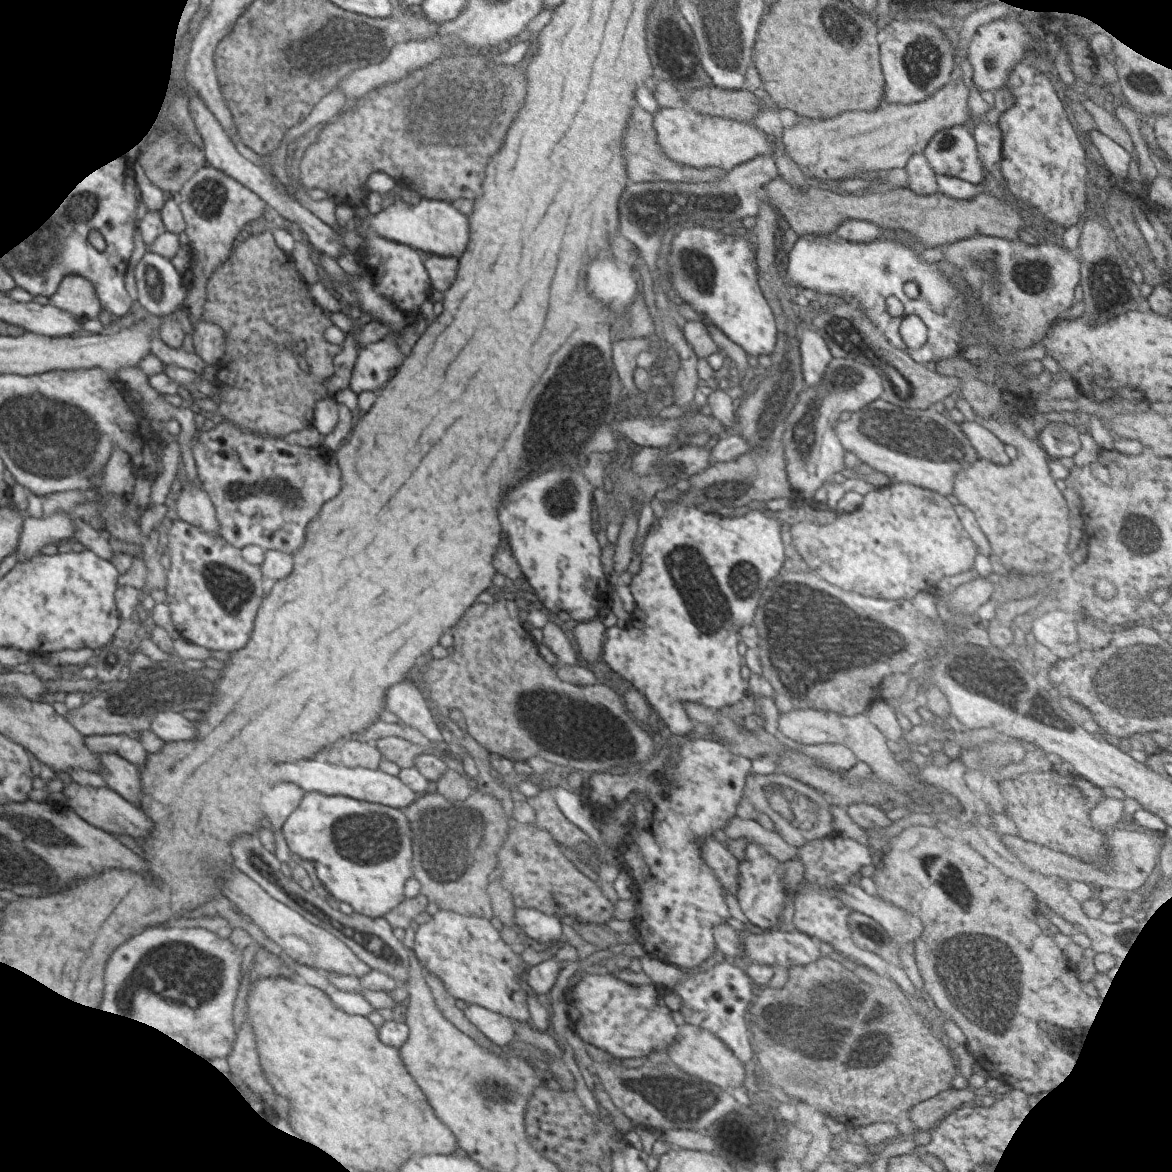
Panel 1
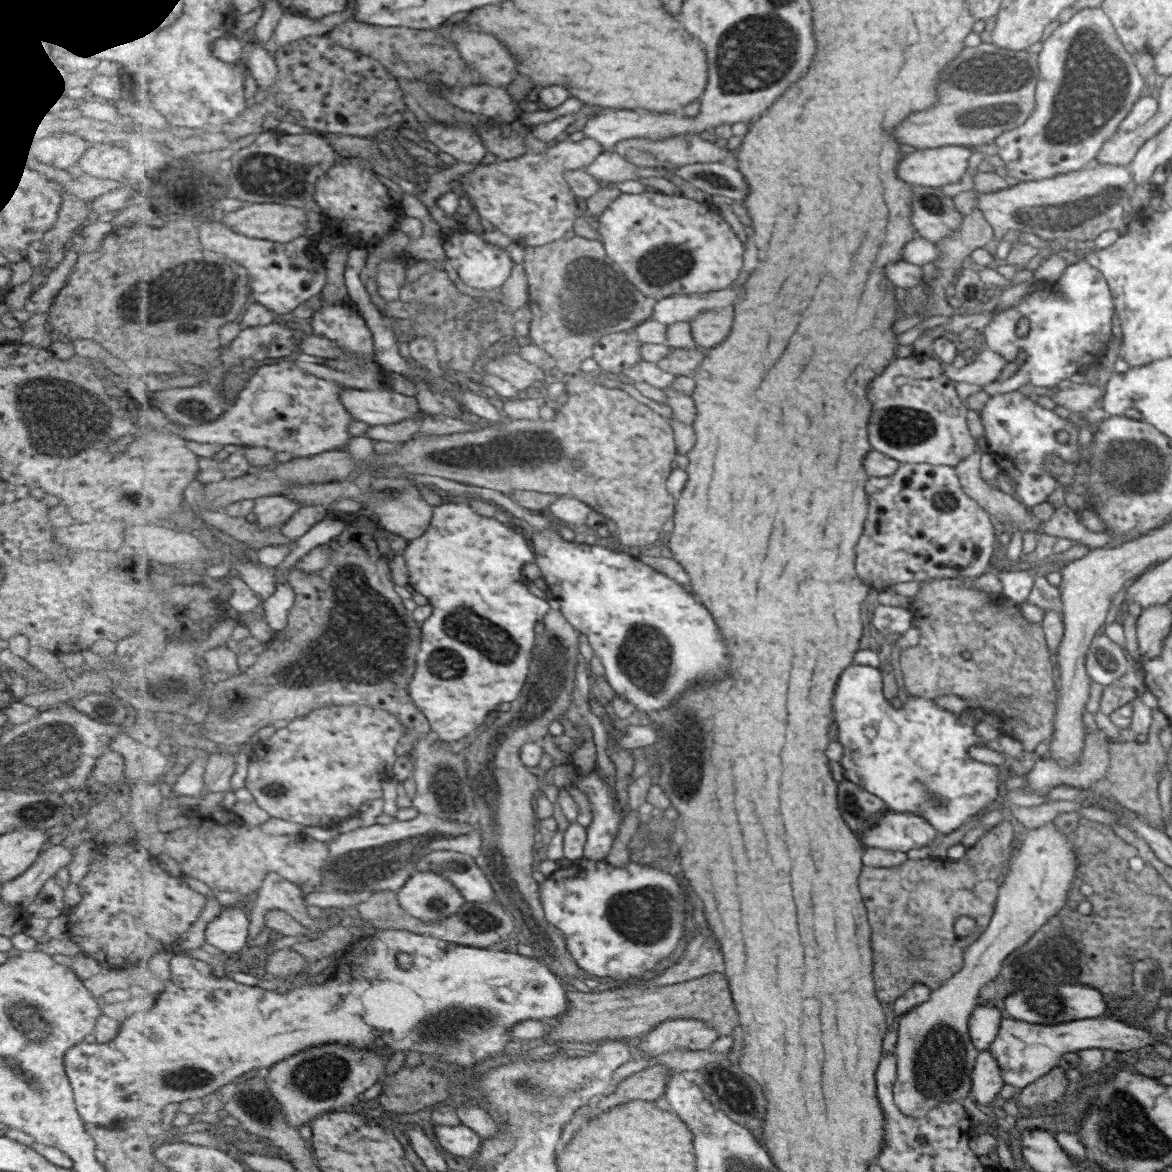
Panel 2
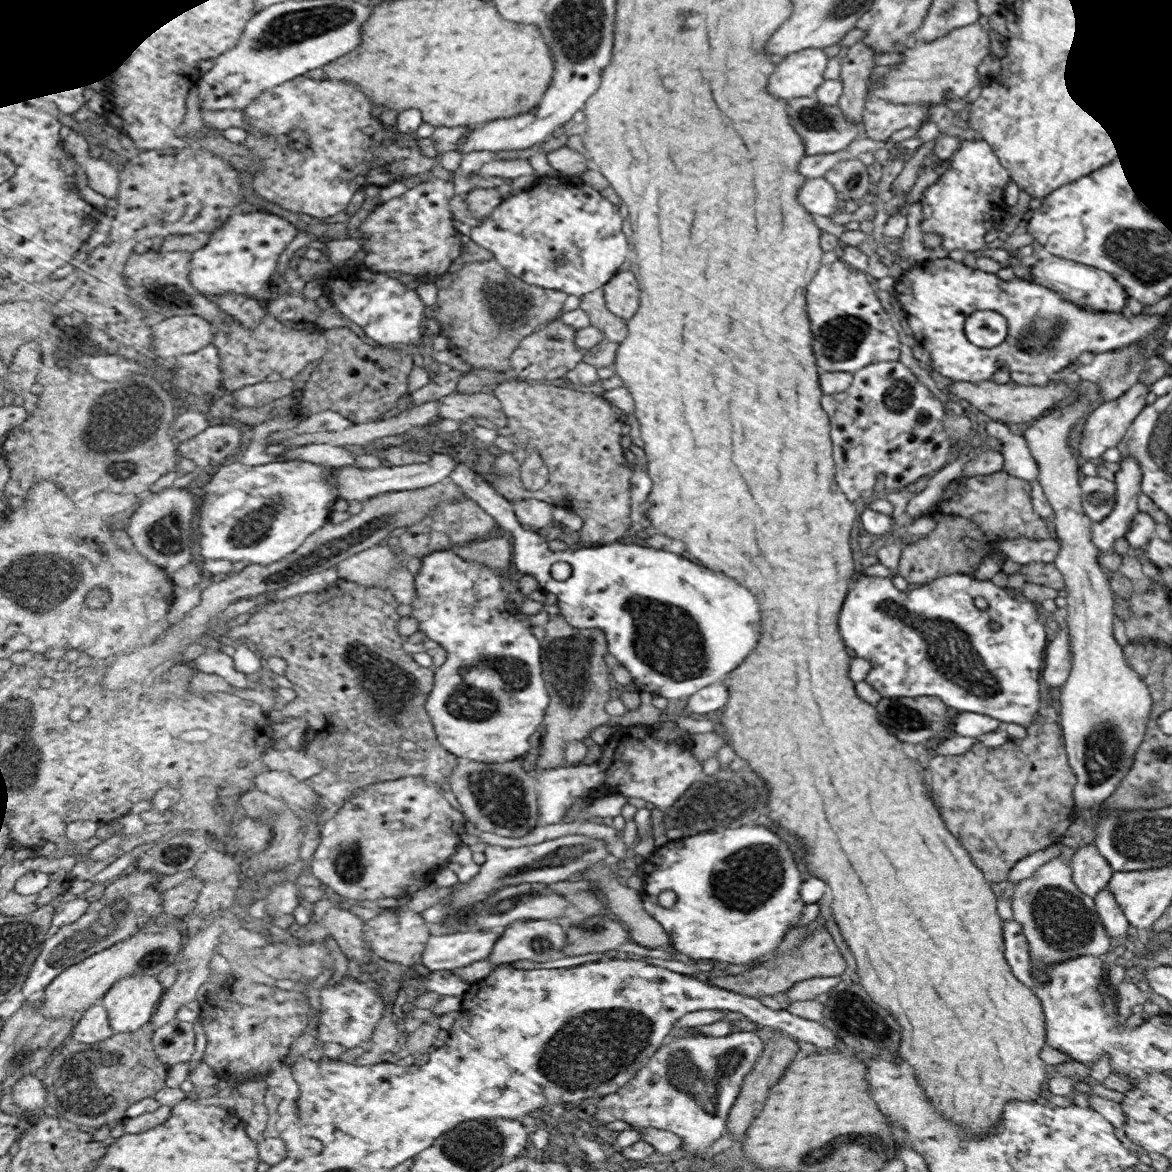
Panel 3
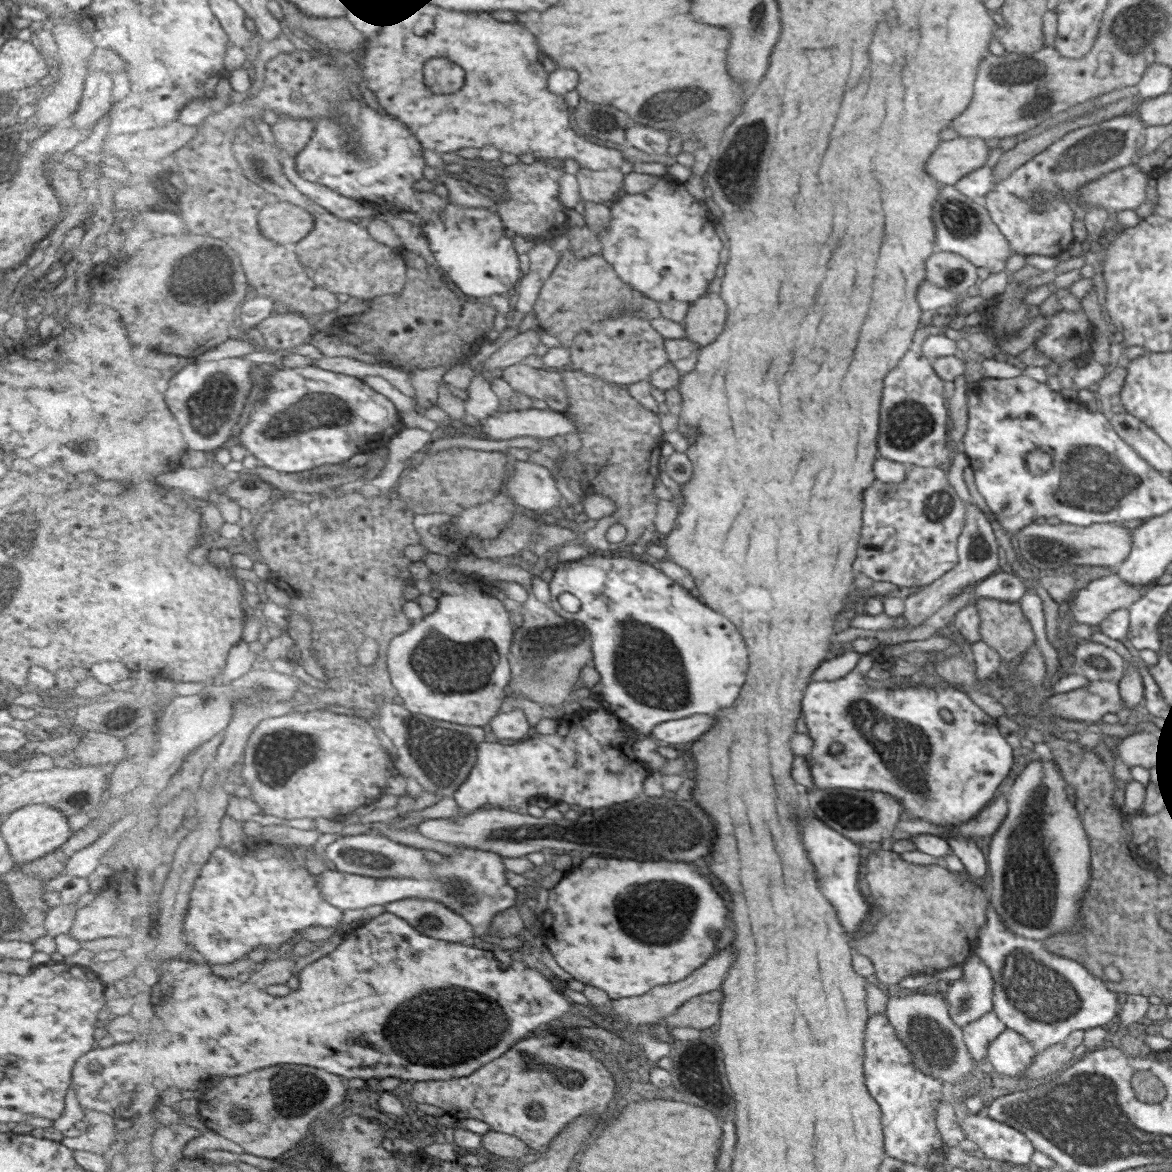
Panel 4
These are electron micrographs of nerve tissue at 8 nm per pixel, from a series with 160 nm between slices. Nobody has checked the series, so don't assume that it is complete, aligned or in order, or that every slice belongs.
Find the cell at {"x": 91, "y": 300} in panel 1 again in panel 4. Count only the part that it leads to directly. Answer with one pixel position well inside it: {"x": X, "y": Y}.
{"x": 1091, "y": 703}

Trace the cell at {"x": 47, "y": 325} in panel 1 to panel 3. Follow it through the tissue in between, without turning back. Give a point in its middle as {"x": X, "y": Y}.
{"x": 1105, "y": 428}

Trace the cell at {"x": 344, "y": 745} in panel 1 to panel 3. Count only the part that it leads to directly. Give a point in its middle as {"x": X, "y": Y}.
{"x": 624, "y": 293}

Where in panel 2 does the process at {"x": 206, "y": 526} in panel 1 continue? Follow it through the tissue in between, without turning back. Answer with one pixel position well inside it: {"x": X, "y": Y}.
{"x": 1014, "y": 515}

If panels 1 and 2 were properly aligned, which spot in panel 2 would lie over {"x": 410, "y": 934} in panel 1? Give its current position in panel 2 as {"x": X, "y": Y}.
{"x": 582, "y": 196}

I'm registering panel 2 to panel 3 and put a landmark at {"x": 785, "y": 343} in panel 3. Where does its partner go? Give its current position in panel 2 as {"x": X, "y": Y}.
{"x": 850, "y": 416}

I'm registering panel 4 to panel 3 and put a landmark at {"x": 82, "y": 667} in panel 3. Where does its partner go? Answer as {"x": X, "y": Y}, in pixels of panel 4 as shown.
{"x": 82, "y": 508}

